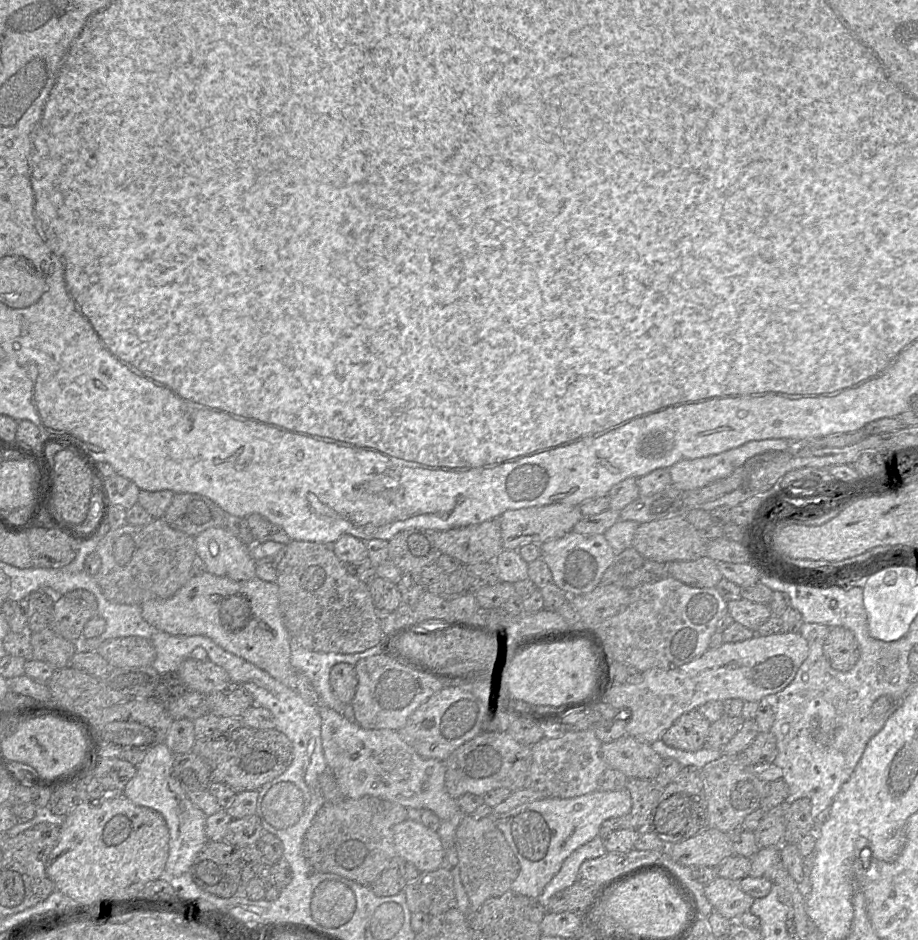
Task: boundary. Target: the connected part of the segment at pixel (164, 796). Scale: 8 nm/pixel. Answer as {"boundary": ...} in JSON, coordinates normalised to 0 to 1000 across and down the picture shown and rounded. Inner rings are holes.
{"boundary":[[[180,790],[161,798],[133,841],[134,847],[144,854],[164,860],[178,868],[184,883],[184,906],[179,933],[184,934],[204,929],[227,895],[225,868],[206,851],[206,846],[188,827],[188,804]]]}

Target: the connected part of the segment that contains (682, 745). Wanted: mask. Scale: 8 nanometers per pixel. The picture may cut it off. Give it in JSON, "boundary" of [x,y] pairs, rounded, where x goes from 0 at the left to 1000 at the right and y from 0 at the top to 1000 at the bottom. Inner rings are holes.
{"boundary":[[[760,754],[743,760],[723,779],[720,786],[730,795],[758,800],[768,793],[775,769]]]}

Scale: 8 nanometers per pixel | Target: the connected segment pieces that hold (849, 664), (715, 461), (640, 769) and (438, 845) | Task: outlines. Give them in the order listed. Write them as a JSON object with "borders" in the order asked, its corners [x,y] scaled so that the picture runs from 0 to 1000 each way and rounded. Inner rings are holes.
{"borders":[[[[918,666],[903,667],[897,694],[904,707],[917,715],[930,710],[937,699],[935,682],[927,670]]],[[[855,467],[821,468],[783,483],[741,489],[728,498],[731,516],[743,522],[767,518],[792,507],[826,483],[861,477],[862,470]]],[[[681,782],[656,791],[656,805],[662,817],[676,820],[684,828],[714,830],[722,806],[709,791]]],[[[442,871],[430,879],[429,901],[435,914],[459,928],[485,920],[485,902],[477,885],[458,873]]]]}

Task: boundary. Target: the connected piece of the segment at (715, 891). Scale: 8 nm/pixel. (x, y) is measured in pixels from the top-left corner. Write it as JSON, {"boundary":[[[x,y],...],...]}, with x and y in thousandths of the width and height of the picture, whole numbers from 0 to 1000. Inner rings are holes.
{"boundary":[[[785,933],[769,940],[767,947],[778,970],[796,980],[803,980],[807,973],[817,969],[822,957],[806,945],[805,937]]]}

